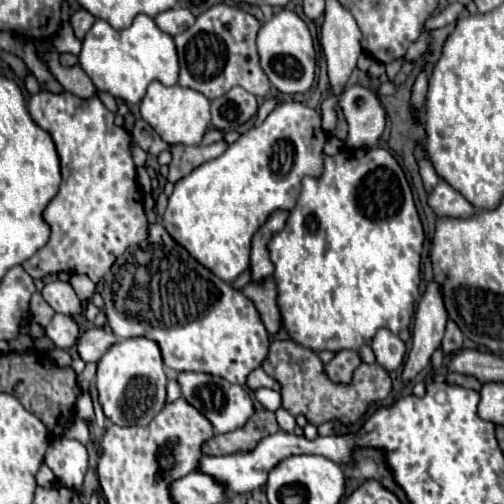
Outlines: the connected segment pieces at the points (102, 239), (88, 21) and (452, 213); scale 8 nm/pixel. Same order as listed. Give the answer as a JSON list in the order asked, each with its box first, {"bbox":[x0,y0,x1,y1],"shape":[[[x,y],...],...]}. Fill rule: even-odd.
[{"bbox":[23,89,149,283],"shape":[[[41,89],[29,99],[29,113],[39,127],[51,133],[61,159],[63,181],[59,193],[51,199],[43,213],[43,219],[51,225],[51,239],[23,263],[23,269],[33,279],[43,279],[45,275],[65,271],[69,275],[83,273],[93,283],[99,283],[113,267],[113,261],[117,261],[117,257],[121,257],[129,245],[135,245],[149,235],[149,221],[143,209],[143,195],[131,155],[133,137],[125,127],[115,125],[115,115],[97,97],[81,99],[69,91],[51,93],[47,89]]]},{"bbox":[71,9,95,39],"shape":[[[79,9],[79,13],[75,13],[75,15],[71,17],[71,25],[73,25],[75,35],[77,35],[79,39],[85,37],[85,33],[91,29],[93,23],[95,23],[95,17],[93,17],[91,13],[87,13],[85,9]]]},{"bbox":[429,179,477,217],"shape":[[[443,179],[429,195],[429,205],[437,217],[473,217],[473,213],[477,213],[475,207]]]}]

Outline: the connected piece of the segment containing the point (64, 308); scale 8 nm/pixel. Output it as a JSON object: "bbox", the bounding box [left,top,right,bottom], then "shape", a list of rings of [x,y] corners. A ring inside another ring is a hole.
{"bbox":[43,281,83,317],"shape":[[[53,281],[53,283],[47,283],[43,287],[43,299],[57,311],[57,313],[63,313],[67,317],[75,317],[79,313],[83,313],[83,307],[81,307],[81,301],[79,297],[75,295],[73,287],[69,283],[63,283],[63,281]]]}

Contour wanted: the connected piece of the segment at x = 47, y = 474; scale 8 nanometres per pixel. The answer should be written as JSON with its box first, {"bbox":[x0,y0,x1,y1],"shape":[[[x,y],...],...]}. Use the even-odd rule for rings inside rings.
{"bbox":[37,463,55,487],"shape":[[[43,463],[41,469],[37,471],[37,485],[41,487],[53,487],[55,485],[55,477],[53,477],[53,471]]]}

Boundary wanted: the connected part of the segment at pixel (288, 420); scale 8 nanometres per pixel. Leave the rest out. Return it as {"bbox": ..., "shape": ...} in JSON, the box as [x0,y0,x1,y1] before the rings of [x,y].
{"bbox":[277,407,295,433],"shape":[[[283,407],[277,409],[277,423],[287,433],[293,433],[293,429],[295,429],[295,417],[287,409],[283,409]]]}

